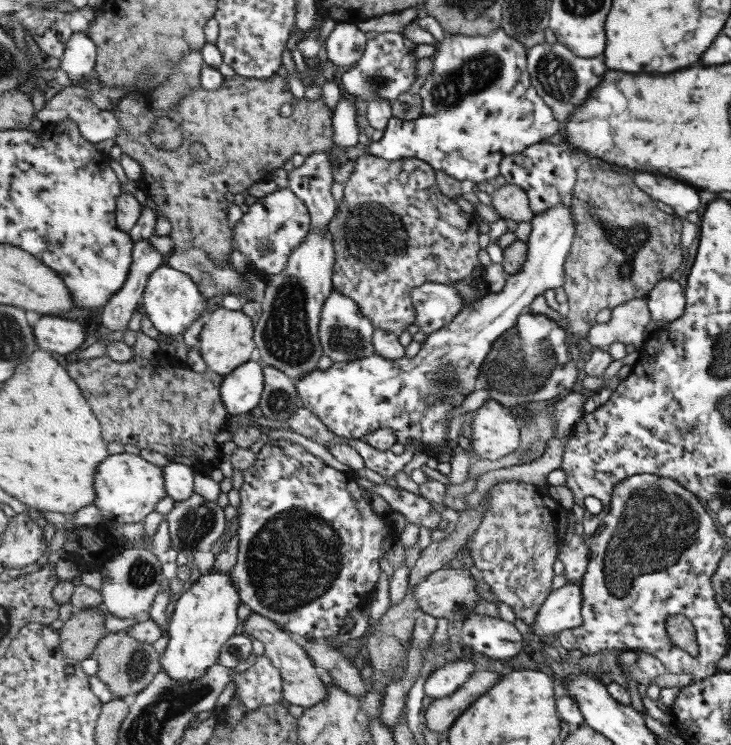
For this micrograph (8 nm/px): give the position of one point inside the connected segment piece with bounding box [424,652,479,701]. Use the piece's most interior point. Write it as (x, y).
(443, 682)

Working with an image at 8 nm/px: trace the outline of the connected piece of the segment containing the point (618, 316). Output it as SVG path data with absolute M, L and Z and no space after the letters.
M634 298L610 309L609 318L593 324L586 340L597 348L606 348L611 342L633 344L637 353L650 329L649 319L646 299Z

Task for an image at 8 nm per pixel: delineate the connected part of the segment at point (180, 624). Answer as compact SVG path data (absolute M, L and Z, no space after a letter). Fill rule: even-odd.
M216 567L208 575L201 575L184 595L174 600L169 611L170 640L161 655L165 674L169 674L177 684L197 682L207 676L212 666L218 663L227 643L235 637L241 603L240 591L233 577Z

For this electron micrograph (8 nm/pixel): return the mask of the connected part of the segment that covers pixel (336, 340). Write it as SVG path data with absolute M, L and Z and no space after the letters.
M333 289L327 302L320 322L320 339L324 354L332 362L351 362L360 358L369 358L376 354L374 347L375 326L372 320L361 312L356 300Z

